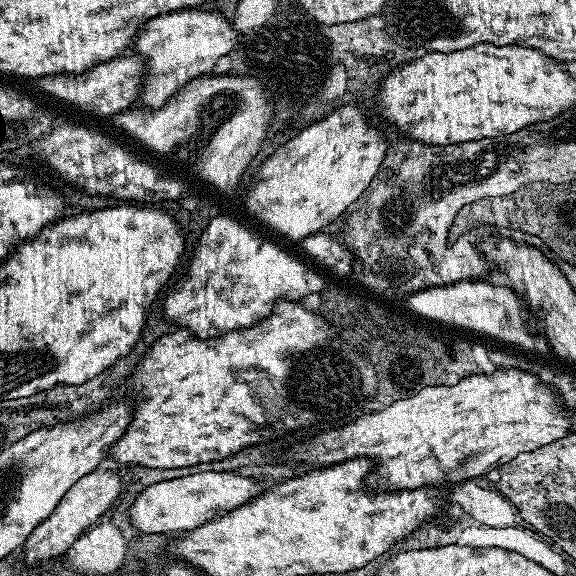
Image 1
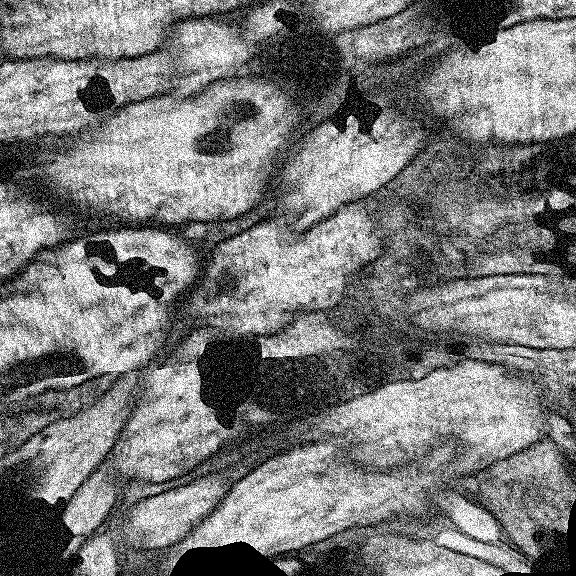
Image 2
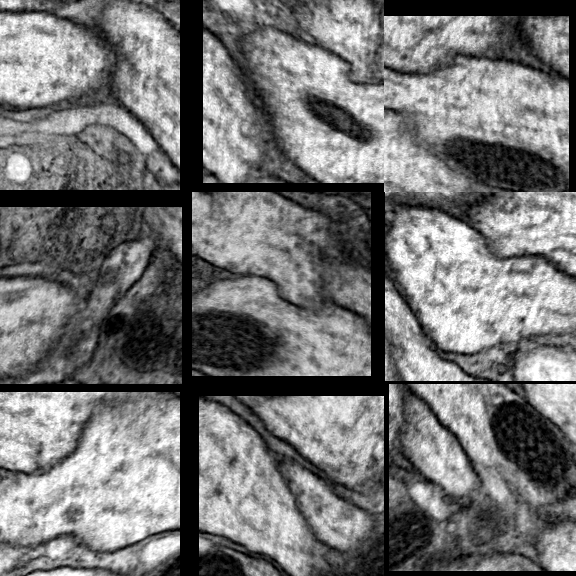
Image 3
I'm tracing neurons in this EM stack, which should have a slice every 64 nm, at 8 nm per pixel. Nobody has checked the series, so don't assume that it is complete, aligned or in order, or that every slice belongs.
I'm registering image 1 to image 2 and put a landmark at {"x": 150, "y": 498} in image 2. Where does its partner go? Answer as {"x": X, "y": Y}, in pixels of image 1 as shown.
{"x": 173, "y": 481}

